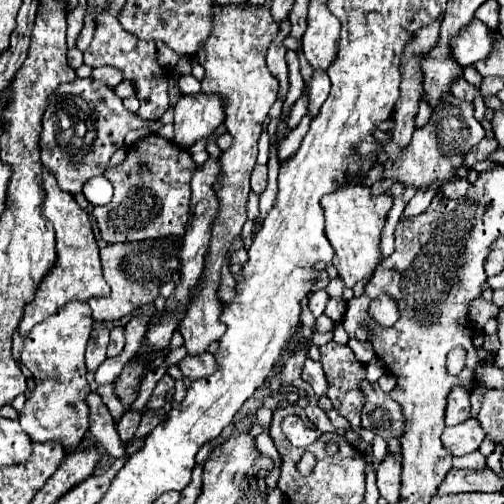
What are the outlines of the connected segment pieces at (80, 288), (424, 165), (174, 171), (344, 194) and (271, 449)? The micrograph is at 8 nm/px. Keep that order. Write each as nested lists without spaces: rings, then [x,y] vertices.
[[[46,167],[42,171],[44,171],[42,187],[46,191],[44,215],[54,225],[54,231],[56,231],[56,263],[50,269],[50,273],[46,273],[42,283],[38,285],[34,299],[26,303],[22,321],[18,325],[18,333],[22,337],[26,337],[34,325],[42,323],[52,313],[56,313],[56,309],[66,305],[66,301],[88,301],[92,297],[110,295],[110,287],[102,277],[98,245],[96,245],[92,223],[90,223],[86,209],[82,209],[74,201],[74,197],[70,197],[70,193],[62,193],[62,189],[58,189],[54,177],[50,177],[50,171]]]
[[[446,93],[446,97],[442,97],[442,105],[434,107],[430,121],[414,131],[410,145],[392,161],[386,177],[416,187],[428,187],[432,183],[442,185],[450,179],[456,179],[456,169],[464,165],[464,153],[468,153],[470,147],[478,145],[482,137],[484,127],[474,117],[474,105],[454,97],[452,93]]]
[[[148,135],[134,143],[128,149],[126,159],[120,167],[108,167],[106,179],[114,185],[114,197],[108,205],[96,207],[94,217],[100,227],[100,237],[106,243],[118,241],[144,241],[144,239],[158,239],[158,237],[184,237],[188,219],[190,219],[190,177],[194,173],[194,161],[186,149],[174,145],[160,135]]]
[[[342,185],[334,193],[322,197],[322,209],[326,217],[326,239],[334,249],[334,267],[338,275],[344,279],[346,287],[354,287],[358,279],[370,279],[376,265],[380,263],[380,233],[386,221],[386,215],[392,207],[392,195],[372,195],[370,187],[358,185]]]
[[[256,442],[256,445],[263,455],[270,457],[274,462],[274,468],[279,468],[282,464],[280,455],[273,442]]]

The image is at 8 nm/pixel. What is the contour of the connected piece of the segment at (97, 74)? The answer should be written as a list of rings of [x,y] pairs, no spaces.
[[[106,65],[106,67],[94,69],[92,77],[106,81],[106,85],[112,85],[112,89],[114,89],[114,87],[122,81],[122,71],[120,71],[120,69],[114,69],[114,67],[110,67],[110,65]]]

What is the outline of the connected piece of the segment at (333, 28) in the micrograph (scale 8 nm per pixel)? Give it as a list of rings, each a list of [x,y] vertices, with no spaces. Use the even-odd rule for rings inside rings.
[[[310,1],[302,51],[314,69],[328,69],[338,53],[340,21],[330,13],[326,3]]]

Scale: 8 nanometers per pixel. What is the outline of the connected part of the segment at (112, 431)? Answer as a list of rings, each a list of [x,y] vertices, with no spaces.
[[[90,391],[86,397],[86,403],[90,407],[90,433],[94,435],[96,443],[102,445],[114,459],[126,455],[126,447],[118,437],[116,423],[108,407],[102,403],[100,395],[96,391]]]

